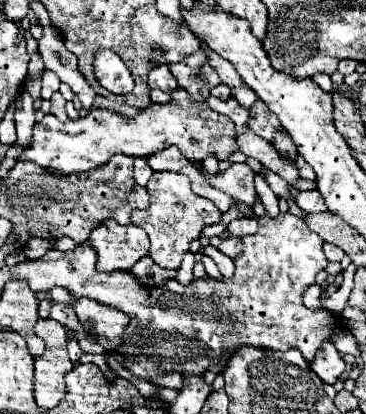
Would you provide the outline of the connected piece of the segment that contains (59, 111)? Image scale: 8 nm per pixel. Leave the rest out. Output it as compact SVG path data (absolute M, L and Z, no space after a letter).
M55 91L53 93L53 97L51 97L51 113L57 117L57 119L67 119L67 113L65 113L65 99L63 99L63 95L59 93L59 91Z

